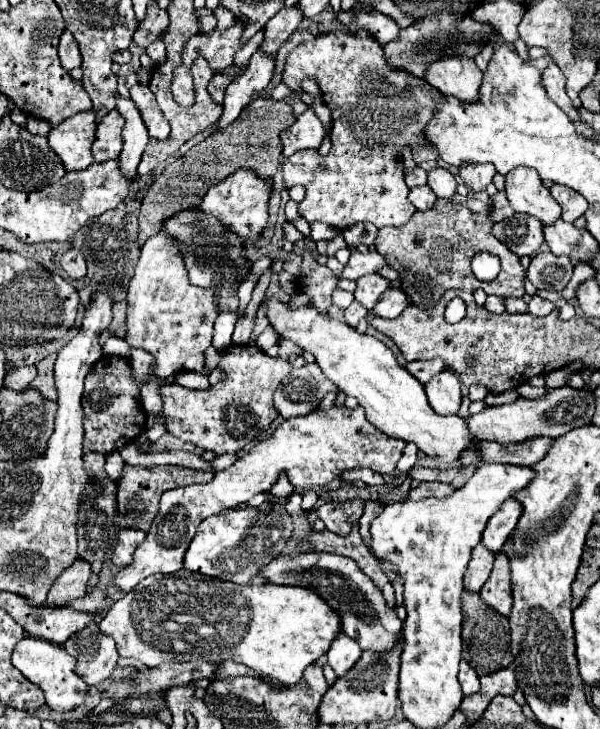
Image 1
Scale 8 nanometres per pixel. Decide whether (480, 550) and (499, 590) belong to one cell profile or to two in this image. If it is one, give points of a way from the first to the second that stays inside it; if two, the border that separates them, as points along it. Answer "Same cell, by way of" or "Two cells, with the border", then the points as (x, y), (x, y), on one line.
Two cells, with the border (479, 593), (482, 589), (482, 586), (484, 586), (486, 580), (488, 580), (490, 574), (492, 573), (492, 568), (497, 553)

